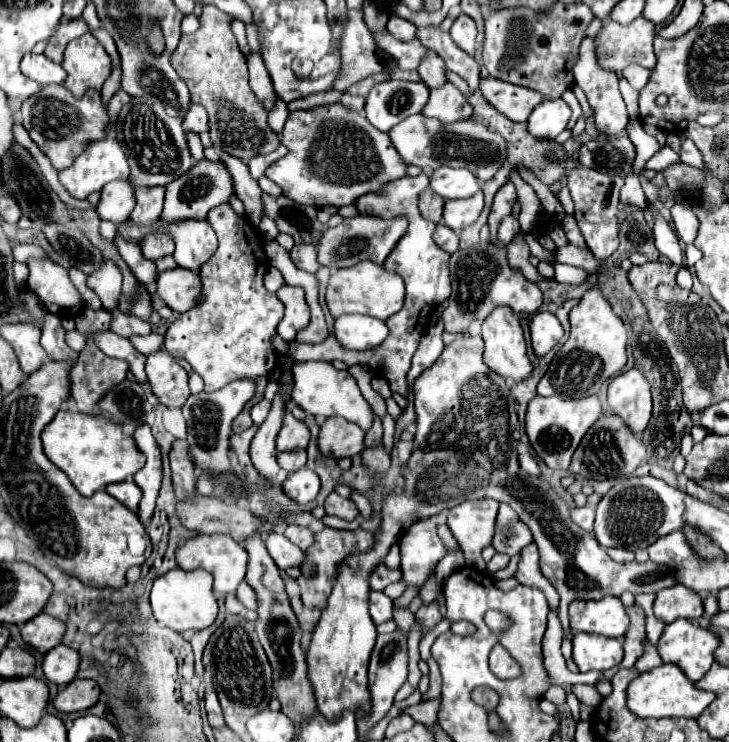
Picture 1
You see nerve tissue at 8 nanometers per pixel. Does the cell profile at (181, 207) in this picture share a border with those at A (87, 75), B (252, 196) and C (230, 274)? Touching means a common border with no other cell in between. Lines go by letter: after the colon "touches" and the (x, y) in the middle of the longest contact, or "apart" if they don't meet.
A: apart
B: touches (229, 175)
C: touches (214, 207)

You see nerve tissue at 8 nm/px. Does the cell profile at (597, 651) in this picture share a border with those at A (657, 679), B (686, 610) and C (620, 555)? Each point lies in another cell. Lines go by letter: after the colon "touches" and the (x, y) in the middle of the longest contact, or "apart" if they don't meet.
A: apart
B: apart
C: apart

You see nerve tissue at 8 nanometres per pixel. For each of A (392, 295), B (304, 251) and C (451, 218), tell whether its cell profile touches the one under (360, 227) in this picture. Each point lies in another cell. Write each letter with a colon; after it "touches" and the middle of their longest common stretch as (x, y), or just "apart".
A: touches (358, 262)
B: touches (316, 257)
C: apart

